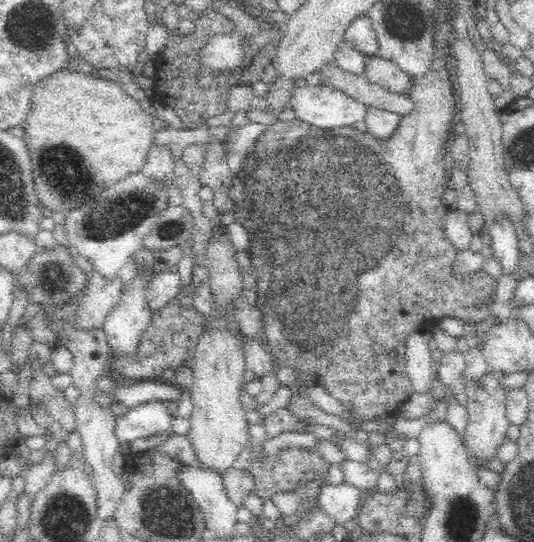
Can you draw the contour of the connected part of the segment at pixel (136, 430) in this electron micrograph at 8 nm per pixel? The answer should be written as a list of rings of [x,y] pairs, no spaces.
[[[151,401],[141,406],[131,407],[129,412],[116,420],[116,438],[120,443],[133,442],[139,438],[151,437],[165,433],[172,429],[173,417],[168,411],[168,403],[164,401]]]

